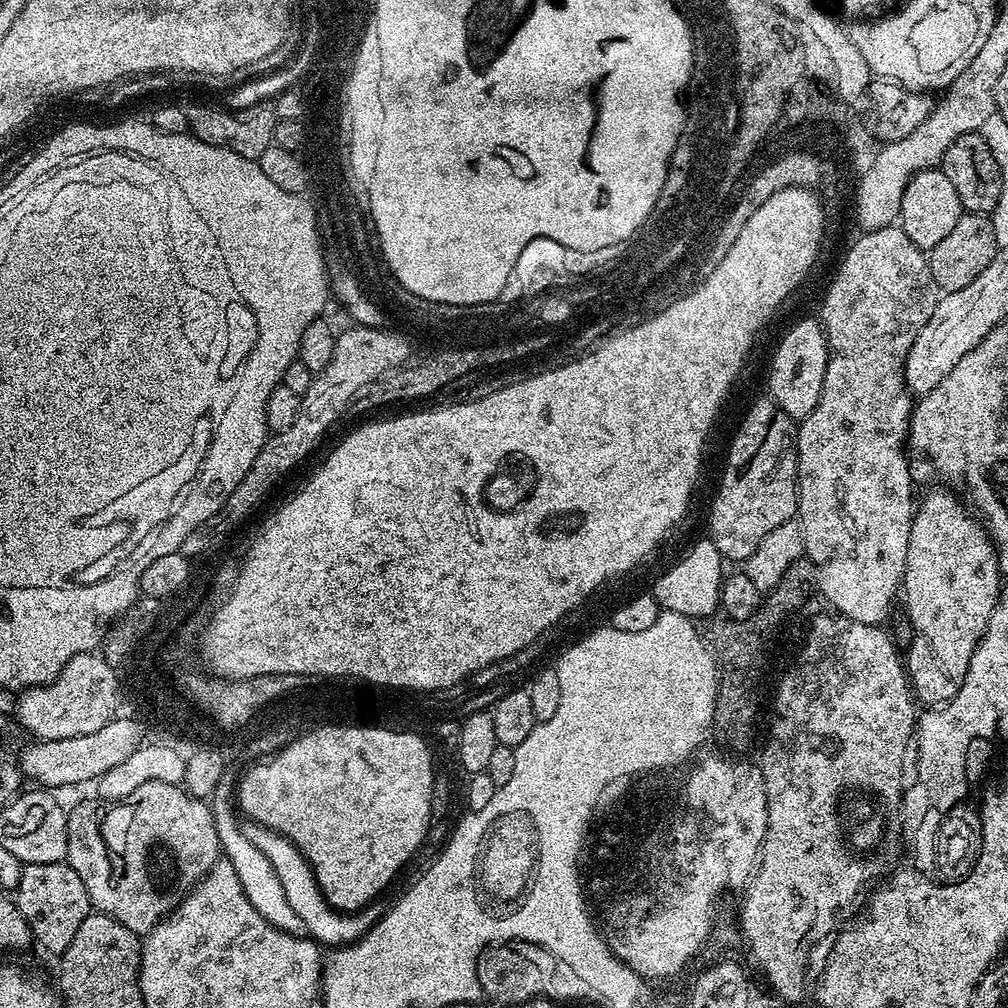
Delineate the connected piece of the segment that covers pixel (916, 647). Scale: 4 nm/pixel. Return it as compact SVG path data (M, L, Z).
M944 486L937 488L940 489L930 493L921 504L919 501L912 517L902 585L902 604L904 600L908 607L908 620L912 623L906 653L907 674L915 699L921 705L924 703L924 706L939 706L958 694L966 678L970 658L990 622L990 614L994 614L994 606L1002 591L1002 573L996 557L996 545L992 543L987 528L969 511L965 501L960 501L952 493L955 491Z

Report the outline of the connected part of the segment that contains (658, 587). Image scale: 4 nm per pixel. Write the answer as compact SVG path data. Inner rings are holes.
M710 538L700 540L677 564L672 564L650 588L650 594L658 601L665 612L682 614L689 618L717 615L720 606L720 587L726 575L726 561L721 556L718 546Z

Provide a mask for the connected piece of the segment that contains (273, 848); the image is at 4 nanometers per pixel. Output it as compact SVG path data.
M244 818L239 821L239 825L242 834L246 834L246 838L250 838L250 842L254 842L254 846L258 846L258 850L262 850L262 854L266 854L266 858L270 858L270 866L274 866L278 879L282 881L282 891L285 892L291 908L297 912L298 918L302 918L302 922L306 922L308 936L311 939L324 946L327 944L343 946L351 944L353 940L358 940L364 933L369 932L372 927L368 924L368 916L362 915L360 911L355 914L342 912L328 903L328 899L318 886L316 875L312 873L312 865L288 841L287 836L262 826L257 820Z

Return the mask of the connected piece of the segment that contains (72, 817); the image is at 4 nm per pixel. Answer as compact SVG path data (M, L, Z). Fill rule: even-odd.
M157 780L138 786L138 790L124 800L96 800L84 800L68 812L66 863L78 878L82 878L82 886L86 886L86 894L95 911L122 922L122 926L131 932L153 932L221 859L212 809L203 799L189 795L180 784Z

